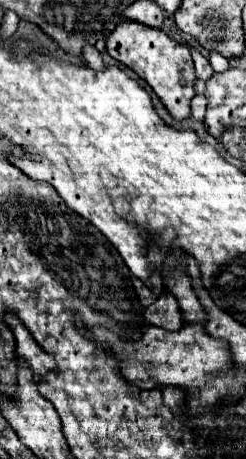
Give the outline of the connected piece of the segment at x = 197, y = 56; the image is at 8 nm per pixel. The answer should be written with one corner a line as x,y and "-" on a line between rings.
189,47
189,51
191,51
191,57
193,57
193,61
195,61
195,69
197,69
197,77
199,79
207,79
209,75
213,75
213,69
211,69
211,65
209,65
209,61
207,61
207,57
203,57
195,47

